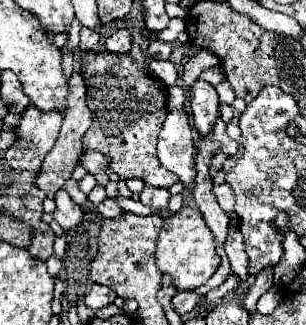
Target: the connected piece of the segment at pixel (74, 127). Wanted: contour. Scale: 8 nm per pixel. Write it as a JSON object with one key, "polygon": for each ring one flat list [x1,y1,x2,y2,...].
{"polygon":[[73,74,71,80,69,80,69,100,67,100,67,106,65,106,65,112,63,112,63,126,61,126,61,132,57,136,57,142,55,146,51,148,51,152,45,156,43,160,43,166,37,174,37,180,33,184,37,184,37,188,41,188,47,196,53,196,57,190,63,188,65,180,71,178,71,172,73,168,77,166,77,160,79,156,83,154,83,134,87,132,87,128,91,126,91,112,87,108,87,88,85,88,85,82,83,82,83,76,81,74]]}

